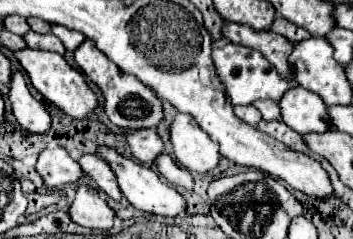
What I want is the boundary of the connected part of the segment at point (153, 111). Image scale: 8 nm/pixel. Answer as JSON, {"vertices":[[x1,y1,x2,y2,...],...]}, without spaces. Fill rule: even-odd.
{"vertices":[[86,38,74,52,74,62,76,66,100,88,102,96,104,96,104,112,108,116,108,120,120,128,154,128,160,120,162,120,162,104,158,100,158,96,144,84,140,84,140,80,136,80,134,76,120,72,118,66,108,60,98,48,96,44]]}

